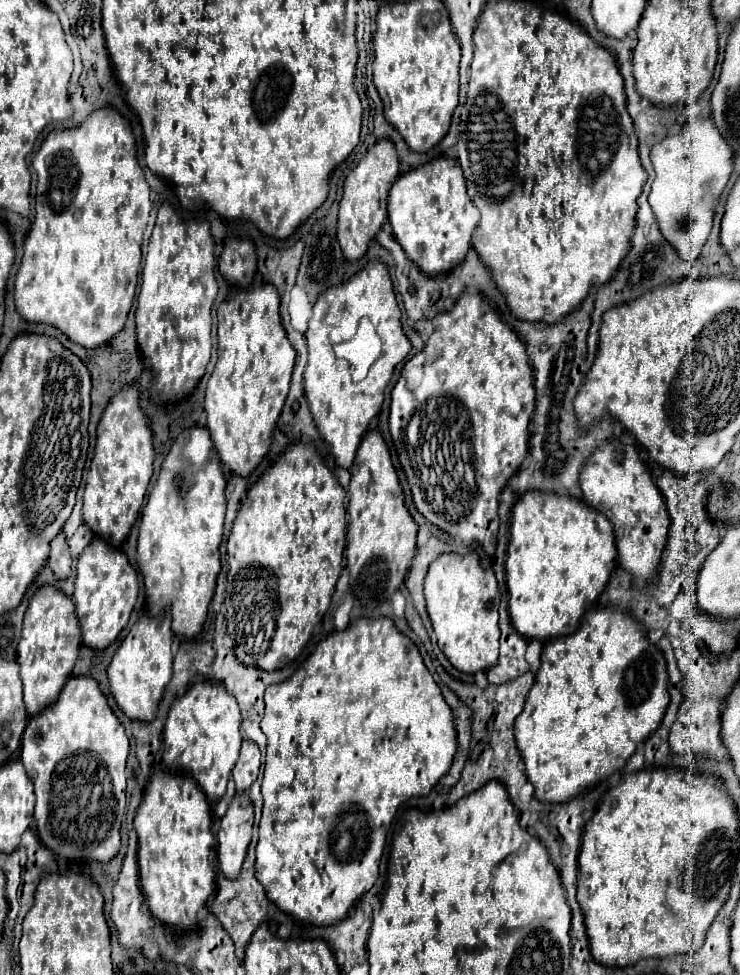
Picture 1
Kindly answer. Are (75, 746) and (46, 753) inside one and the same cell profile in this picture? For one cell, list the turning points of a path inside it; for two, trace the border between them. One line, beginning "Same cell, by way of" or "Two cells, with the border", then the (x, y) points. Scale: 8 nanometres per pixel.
Same cell, by way of (60, 751)

